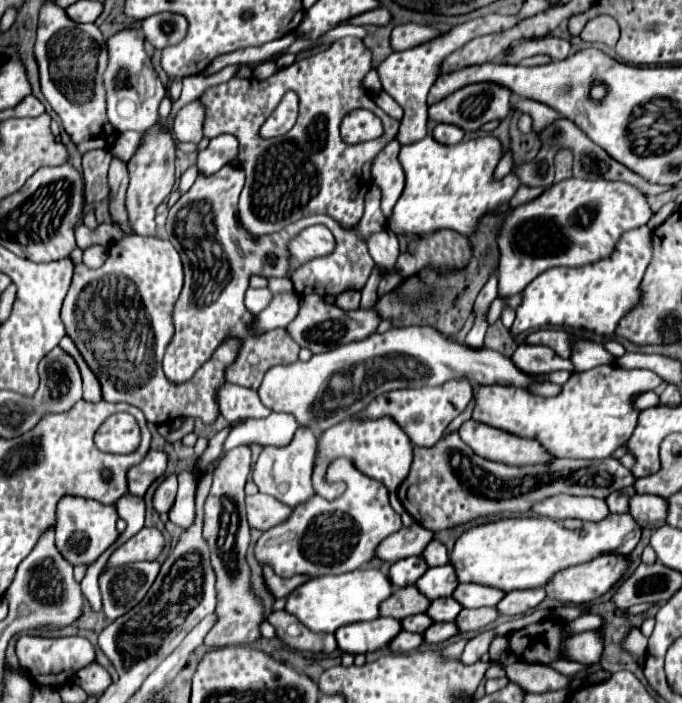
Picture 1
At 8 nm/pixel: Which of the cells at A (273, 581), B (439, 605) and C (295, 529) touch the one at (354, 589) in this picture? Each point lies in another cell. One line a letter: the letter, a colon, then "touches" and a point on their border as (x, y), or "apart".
A: touches (298, 586)
B: apart
C: touches (338, 574)

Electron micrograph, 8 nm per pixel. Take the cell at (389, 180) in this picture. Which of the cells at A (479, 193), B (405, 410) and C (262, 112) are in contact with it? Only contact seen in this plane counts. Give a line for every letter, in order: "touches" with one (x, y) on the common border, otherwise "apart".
A: touches (404, 181)
B: apart
C: touches (375, 157)

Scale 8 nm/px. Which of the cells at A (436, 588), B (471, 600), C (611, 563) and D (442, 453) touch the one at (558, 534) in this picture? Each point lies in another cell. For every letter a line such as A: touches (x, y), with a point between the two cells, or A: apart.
A: touches (455, 572)
B: touches (484, 585)
C: touches (585, 562)
D: touches (512, 516)

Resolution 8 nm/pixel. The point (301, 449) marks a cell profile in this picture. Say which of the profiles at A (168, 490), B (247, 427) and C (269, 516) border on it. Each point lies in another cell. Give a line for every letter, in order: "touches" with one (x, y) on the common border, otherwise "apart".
A: apart
B: touches (284, 444)
C: touches (276, 499)

